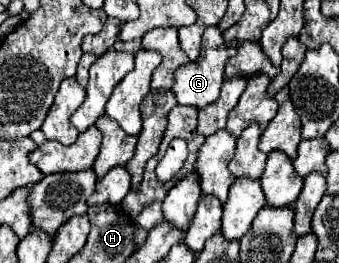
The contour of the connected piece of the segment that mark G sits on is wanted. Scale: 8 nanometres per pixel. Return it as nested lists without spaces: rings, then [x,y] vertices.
[[[209,27],[203,33],[203,45],[201,45],[201,55],[197,57],[197,61],[187,63],[185,67],[179,67],[175,71],[175,85],[173,85],[173,93],[177,95],[179,105],[193,105],[197,109],[207,107],[209,103],[217,101],[221,85],[223,85],[223,71],[225,71],[225,63],[231,57],[229,47],[223,41],[223,33],[219,27]]]

